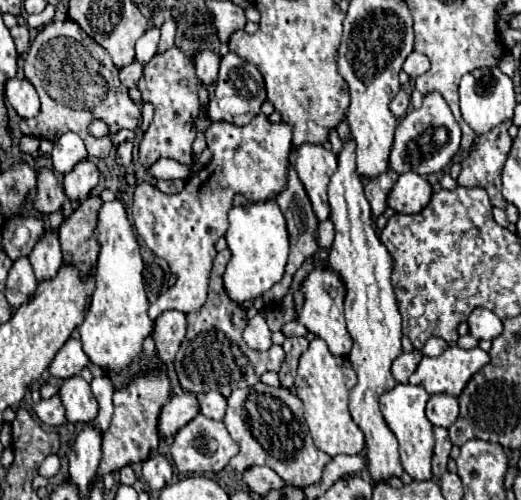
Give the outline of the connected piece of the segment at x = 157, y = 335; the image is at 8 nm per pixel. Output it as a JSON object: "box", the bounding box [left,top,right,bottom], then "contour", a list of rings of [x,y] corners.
{"box":[152,310,186,364],"contour":[[[178,310],[162,312],[154,322],[152,338],[156,342],[158,358],[164,364],[172,364],[174,356],[186,336],[186,316]]]}

